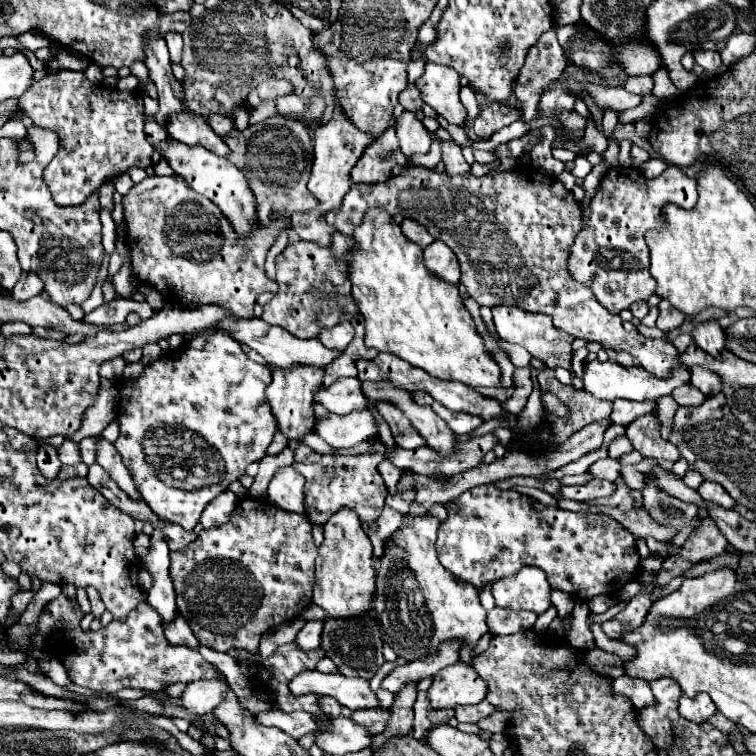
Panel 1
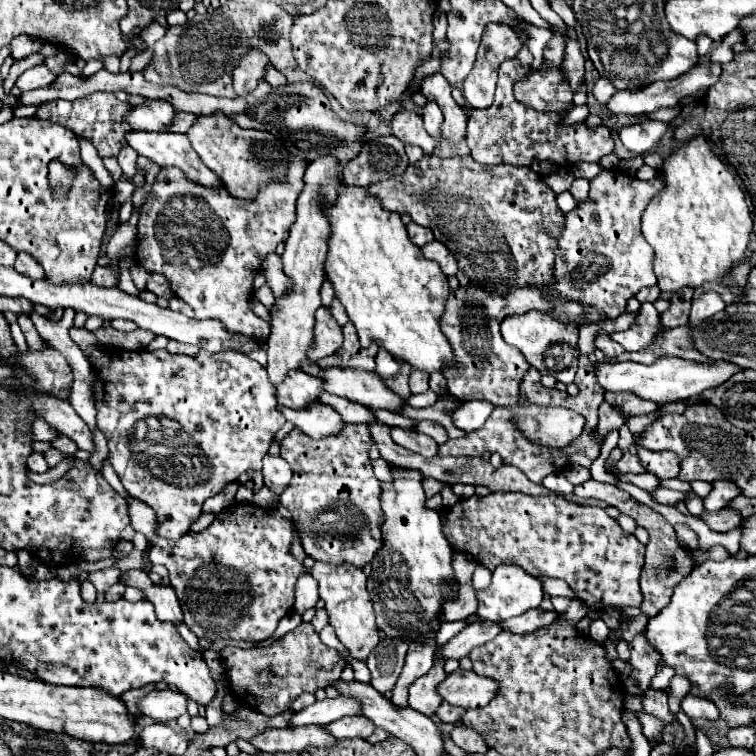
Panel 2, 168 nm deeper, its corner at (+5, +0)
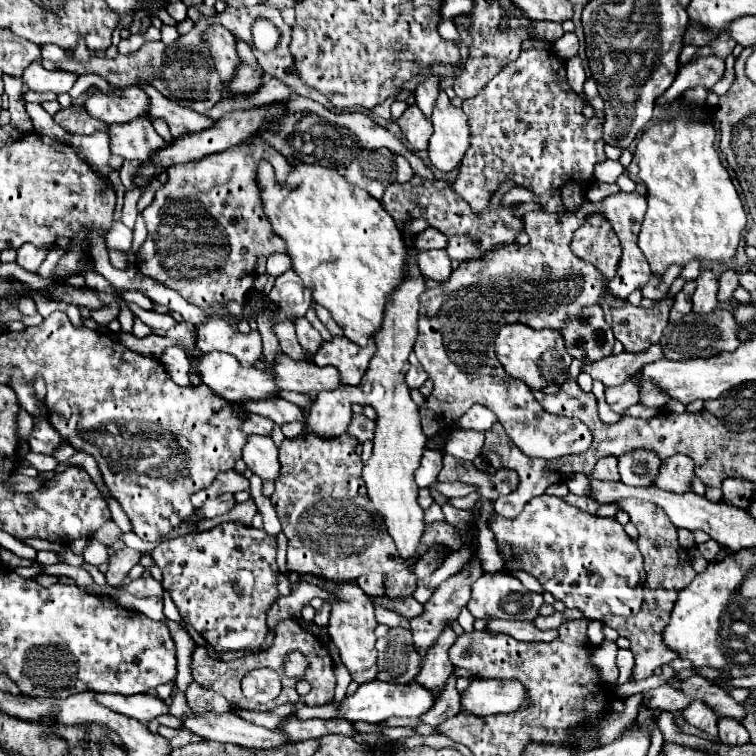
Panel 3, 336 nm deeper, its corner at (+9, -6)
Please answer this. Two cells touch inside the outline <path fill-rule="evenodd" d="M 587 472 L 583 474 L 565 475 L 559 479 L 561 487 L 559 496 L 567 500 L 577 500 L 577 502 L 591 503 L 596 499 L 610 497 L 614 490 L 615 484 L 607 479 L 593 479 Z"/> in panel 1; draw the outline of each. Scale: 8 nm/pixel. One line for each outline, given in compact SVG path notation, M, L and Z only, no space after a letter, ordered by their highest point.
M587 472L580 475L568 474L563 476L563 478L559 479L559 482L561 483L561 485L564 485L564 486L568 486L568 485L581 486L583 484L586 484L587 482L590 482L593 479L592 477L593 476L591 476L591 474L587 474Z
M592 479L590 482L579 485L561 485L559 496L567 500L577 500L577 502L591 503L596 499L610 497L616 490L615 484L607 479Z

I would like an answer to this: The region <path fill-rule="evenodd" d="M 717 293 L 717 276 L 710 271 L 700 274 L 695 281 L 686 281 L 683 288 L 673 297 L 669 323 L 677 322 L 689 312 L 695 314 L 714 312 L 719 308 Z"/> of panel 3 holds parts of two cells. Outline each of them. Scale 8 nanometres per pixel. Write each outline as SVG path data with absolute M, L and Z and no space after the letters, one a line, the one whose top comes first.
M705 271L696 278L695 292L692 296L691 312L706 314L719 308L717 300L717 276L710 271Z
M686 281L683 288L673 297L673 304L669 312L669 323L677 322L691 312L692 296L695 292L695 281Z

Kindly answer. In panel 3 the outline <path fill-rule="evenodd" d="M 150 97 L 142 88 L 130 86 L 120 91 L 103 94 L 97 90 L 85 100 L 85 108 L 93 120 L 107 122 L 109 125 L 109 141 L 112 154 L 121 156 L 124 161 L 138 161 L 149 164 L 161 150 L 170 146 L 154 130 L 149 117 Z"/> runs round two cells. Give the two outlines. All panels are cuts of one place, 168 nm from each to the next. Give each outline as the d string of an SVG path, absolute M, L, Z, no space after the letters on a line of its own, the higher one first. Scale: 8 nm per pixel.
M139 85L106 94L98 89L85 100L86 111L92 119L108 125L125 125L136 118L148 118L150 104L150 97Z
M150 117L136 118L136 121L127 122L125 125L109 125L109 141L112 154L121 156L124 161L138 161L149 164L161 150L170 146L169 142L162 139L154 130Z

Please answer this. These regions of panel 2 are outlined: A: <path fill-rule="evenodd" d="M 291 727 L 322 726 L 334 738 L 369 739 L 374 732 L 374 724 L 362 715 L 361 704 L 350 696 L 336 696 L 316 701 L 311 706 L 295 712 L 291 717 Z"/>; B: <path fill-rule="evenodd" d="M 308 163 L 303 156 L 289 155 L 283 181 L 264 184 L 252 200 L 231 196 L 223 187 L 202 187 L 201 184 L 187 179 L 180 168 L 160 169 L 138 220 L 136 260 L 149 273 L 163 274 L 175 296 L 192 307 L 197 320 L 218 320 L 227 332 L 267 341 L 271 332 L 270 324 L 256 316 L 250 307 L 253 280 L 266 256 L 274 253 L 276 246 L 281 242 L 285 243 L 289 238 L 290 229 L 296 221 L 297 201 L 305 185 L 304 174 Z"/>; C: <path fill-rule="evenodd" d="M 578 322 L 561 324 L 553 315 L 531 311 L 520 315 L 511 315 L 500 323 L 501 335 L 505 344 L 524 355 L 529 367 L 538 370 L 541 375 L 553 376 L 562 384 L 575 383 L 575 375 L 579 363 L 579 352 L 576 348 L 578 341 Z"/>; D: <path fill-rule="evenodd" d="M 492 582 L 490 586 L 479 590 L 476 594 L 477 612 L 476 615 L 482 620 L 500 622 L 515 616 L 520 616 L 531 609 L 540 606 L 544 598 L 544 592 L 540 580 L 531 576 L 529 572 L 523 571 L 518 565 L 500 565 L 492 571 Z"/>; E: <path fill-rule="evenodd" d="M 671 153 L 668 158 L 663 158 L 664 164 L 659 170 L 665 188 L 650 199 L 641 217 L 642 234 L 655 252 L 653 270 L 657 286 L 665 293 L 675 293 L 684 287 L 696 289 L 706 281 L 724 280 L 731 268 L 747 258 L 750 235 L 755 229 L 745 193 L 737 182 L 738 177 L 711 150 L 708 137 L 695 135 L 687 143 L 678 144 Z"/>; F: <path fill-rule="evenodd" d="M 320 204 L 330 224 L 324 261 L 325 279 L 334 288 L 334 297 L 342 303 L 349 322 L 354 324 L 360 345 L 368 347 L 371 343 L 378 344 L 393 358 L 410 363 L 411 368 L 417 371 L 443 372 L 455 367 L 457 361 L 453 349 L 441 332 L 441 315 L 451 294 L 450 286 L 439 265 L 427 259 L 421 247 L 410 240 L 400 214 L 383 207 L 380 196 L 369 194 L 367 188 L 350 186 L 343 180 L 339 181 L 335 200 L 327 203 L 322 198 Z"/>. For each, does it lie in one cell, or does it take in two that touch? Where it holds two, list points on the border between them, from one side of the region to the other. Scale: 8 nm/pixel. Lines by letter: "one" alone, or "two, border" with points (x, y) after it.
A: two, border (361, 715), (344, 715), (322, 726)
B: one
C: one
D: one
E: one
F: one

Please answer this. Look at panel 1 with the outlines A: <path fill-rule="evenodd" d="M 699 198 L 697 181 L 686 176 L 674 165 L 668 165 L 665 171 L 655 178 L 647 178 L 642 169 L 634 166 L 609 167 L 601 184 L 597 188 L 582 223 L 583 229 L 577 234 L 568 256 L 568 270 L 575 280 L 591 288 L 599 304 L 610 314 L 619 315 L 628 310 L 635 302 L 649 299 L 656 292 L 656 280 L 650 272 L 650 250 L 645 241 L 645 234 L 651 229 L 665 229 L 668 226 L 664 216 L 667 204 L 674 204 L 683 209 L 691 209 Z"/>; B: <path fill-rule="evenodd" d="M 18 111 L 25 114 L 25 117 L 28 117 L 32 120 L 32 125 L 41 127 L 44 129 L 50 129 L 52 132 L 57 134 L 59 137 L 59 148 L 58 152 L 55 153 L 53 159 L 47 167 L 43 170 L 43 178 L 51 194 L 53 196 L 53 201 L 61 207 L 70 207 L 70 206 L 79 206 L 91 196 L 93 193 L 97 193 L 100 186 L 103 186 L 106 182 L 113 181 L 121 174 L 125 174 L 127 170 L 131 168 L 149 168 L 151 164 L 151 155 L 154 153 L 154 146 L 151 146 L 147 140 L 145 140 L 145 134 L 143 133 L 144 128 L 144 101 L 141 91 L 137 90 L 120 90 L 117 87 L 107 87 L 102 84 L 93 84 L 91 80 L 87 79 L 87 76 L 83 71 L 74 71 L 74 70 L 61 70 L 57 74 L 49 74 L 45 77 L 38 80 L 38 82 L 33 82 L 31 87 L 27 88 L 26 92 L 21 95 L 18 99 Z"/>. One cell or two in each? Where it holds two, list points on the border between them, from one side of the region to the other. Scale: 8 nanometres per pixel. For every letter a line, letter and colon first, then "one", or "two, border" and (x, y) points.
A: one
B: one

